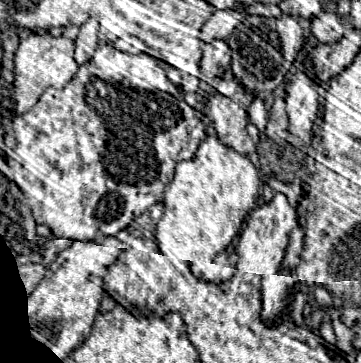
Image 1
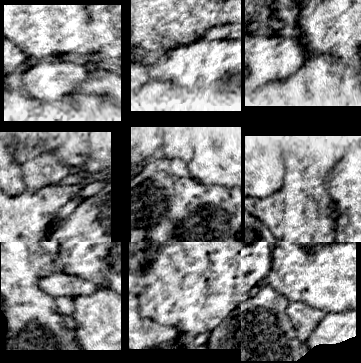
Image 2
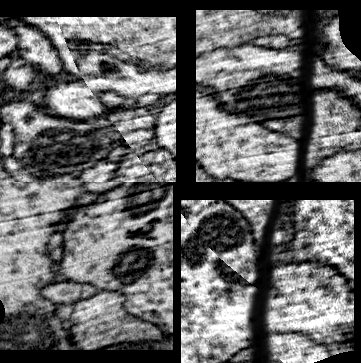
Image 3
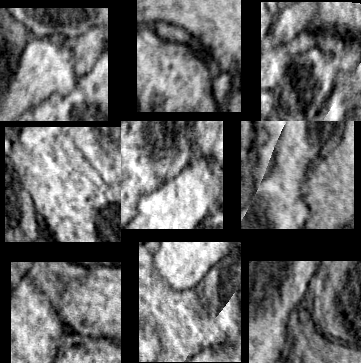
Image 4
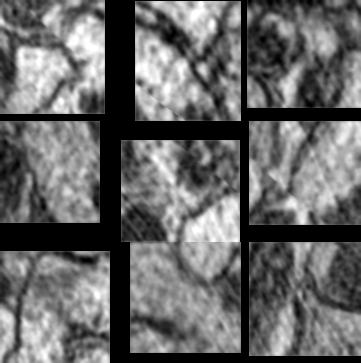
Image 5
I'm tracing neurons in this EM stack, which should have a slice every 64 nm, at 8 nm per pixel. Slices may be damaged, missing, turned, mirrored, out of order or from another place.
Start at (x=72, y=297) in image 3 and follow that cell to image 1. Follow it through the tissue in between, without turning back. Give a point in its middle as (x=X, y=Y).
(x=86, y=47)

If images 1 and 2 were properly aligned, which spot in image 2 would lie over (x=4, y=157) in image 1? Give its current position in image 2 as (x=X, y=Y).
(x=216, y=328)

